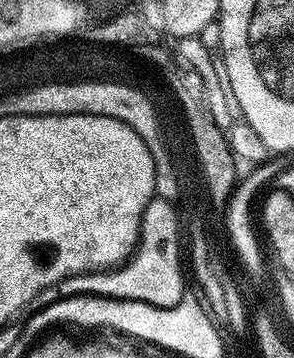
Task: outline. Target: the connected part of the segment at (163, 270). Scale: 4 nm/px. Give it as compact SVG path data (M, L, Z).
M153 197L146 206L142 217L142 232L140 243L136 248L136 255L126 265L113 269L111 272L87 272L68 276L57 286L60 290L60 297L64 298L68 298L68 290L72 291L74 295L78 295L78 288L82 288L82 295L84 295L84 286L96 286L96 288L100 288L100 295L108 290L108 298L125 298L128 302L147 302L153 306L176 306L180 296L184 293L182 266L184 266L183 259L175 255L174 216L168 206L164 205L163 202L156 201Z

